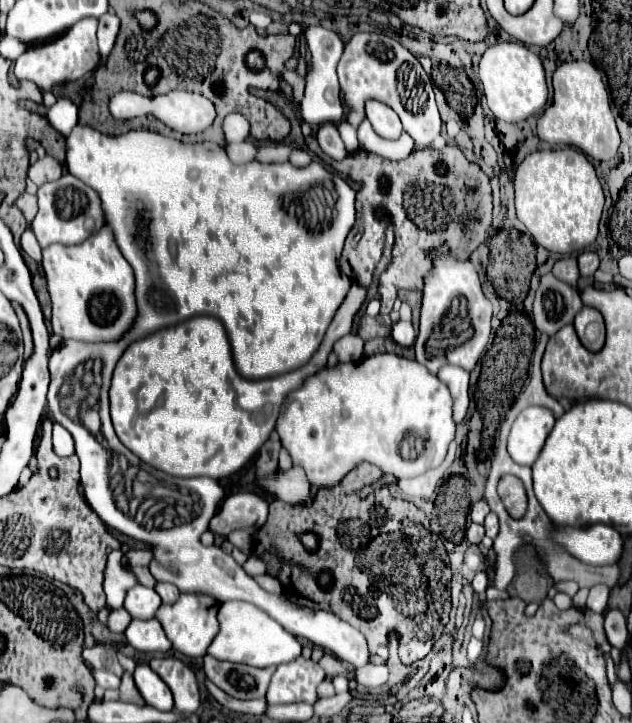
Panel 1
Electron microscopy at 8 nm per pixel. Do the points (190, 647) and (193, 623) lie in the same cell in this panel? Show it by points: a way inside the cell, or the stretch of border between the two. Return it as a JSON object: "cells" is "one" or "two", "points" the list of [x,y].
{"cells":"one","points":[[193,640]]}

